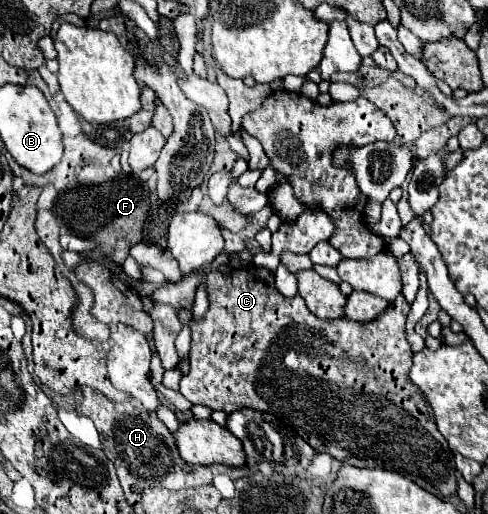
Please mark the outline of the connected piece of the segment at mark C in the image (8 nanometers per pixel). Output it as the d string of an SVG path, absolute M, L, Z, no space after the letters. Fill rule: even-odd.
M255 265L227 275L211 271L207 275L207 293L211 307L203 323L191 321L189 373L183 377L179 389L191 403L205 405L211 411L225 411L227 415L241 407L273 413L295 427L319 453L329 453L339 461L347 457L375 459L379 467L405 475L433 495L449 497L457 493L453 453L435 427L423 391L409 379L413 351L405 323L411 303L407 303L403 295L391 301L387 309L369 323L343 317L323 321L309 313L303 297L295 295L293 299L285 299L279 295L273 285L273 273Z

